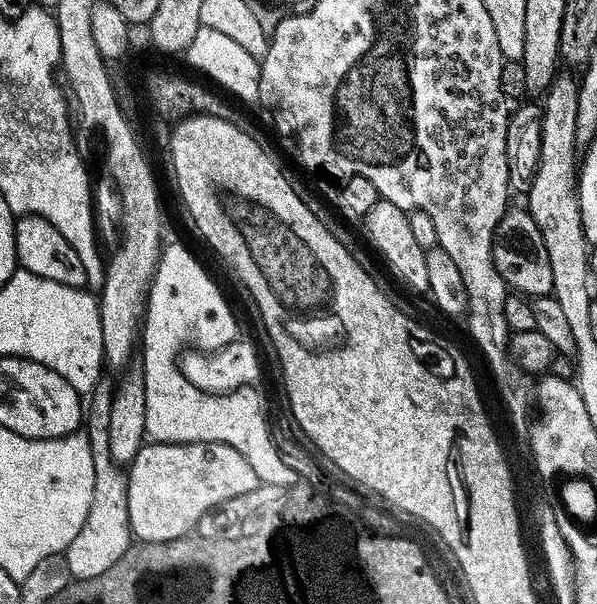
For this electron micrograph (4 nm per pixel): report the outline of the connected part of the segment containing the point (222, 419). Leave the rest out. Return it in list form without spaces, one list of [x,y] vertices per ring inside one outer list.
[[[229,299],[222,302],[146,302],[146,321],[142,326],[142,346],[144,342],[144,379],[146,380],[146,434],[152,442],[221,442],[238,448],[250,468],[265,486],[297,485],[296,470],[287,466],[284,454],[272,443],[268,422],[264,419],[264,406],[260,403],[259,389],[255,385],[238,387],[229,394],[208,394],[196,388],[183,375],[180,358],[188,351],[212,353],[223,346],[235,342],[238,337],[236,318],[232,315]]]

